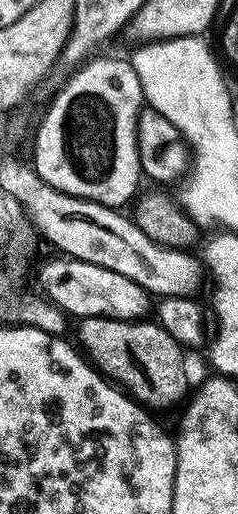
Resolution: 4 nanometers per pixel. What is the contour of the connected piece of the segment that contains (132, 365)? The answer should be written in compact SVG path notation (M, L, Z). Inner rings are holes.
M83 318L76 323L76 341L88 361L110 382L124 390L133 401L141 403L146 410L158 412L169 410L172 406L180 407L186 401L191 385L185 375L186 351L170 332L165 331L156 321L149 321L121 322L118 318Z

